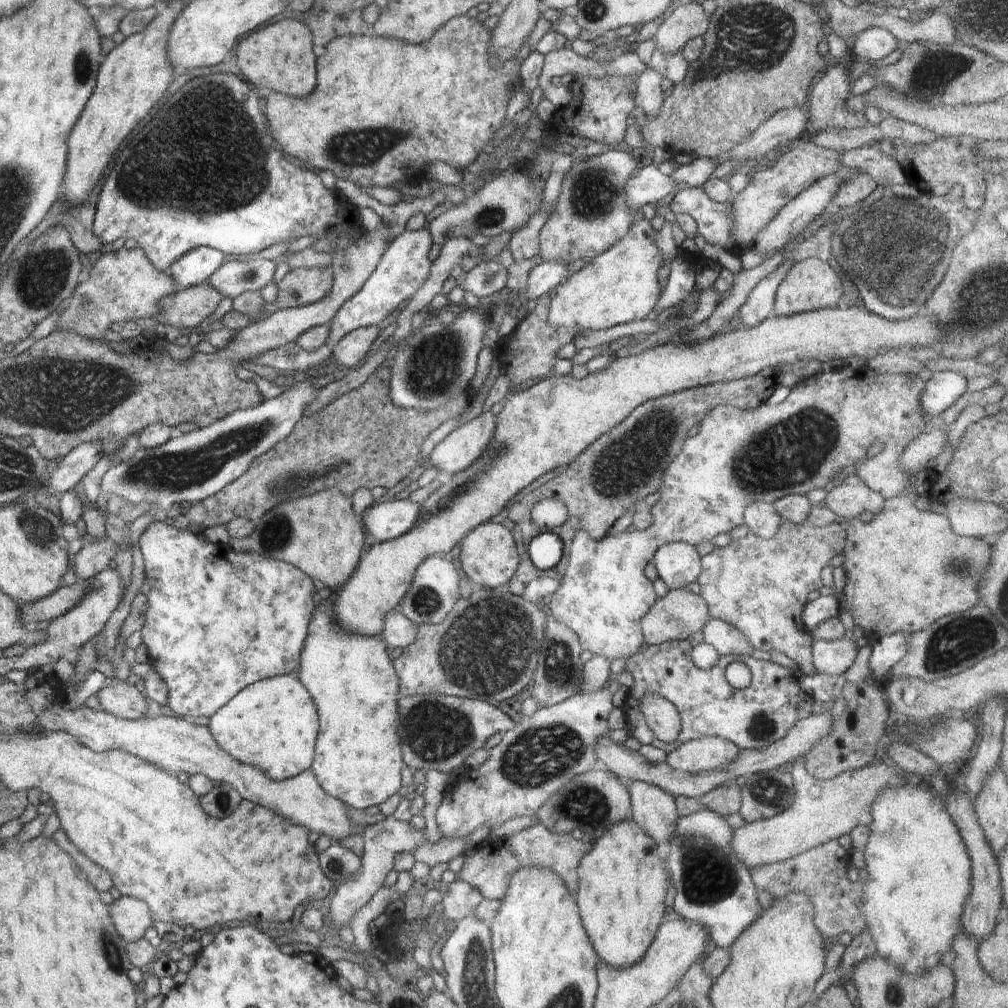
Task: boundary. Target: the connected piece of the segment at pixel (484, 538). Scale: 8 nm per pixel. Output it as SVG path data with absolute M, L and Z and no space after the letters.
M486 521L473 528L464 538L460 546L460 566L464 574L470 578L472 585L484 586L488 589L497 589L502 585L509 584L517 572L520 562L518 547L512 531L502 523Z

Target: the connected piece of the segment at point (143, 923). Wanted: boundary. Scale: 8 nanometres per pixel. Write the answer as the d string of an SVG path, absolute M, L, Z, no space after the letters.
M124 895L114 899L110 904L110 915L113 916L118 934L128 940L128 943L140 941L144 936L144 930L154 924L152 914L146 908L146 902Z

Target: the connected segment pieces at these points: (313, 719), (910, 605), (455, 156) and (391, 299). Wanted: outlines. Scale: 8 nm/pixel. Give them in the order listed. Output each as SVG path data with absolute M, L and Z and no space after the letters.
M280 675L249 684L233 696L209 718L208 730L216 744L234 760L256 766L262 774L275 781L292 778L311 768L319 733L319 718L315 704L300 680L293 675Z
M910 486L909 489L902 492L900 496L885 499L883 509L878 512L870 522L863 522L860 517L856 517L852 518L852 520L848 519L848 522L844 525L846 531L845 547L840 557L838 557L838 561L840 561L842 570L844 570L845 584L840 593L839 604L843 610L850 612L854 624L862 628L864 636L869 641L873 641L884 635L898 634L898 632L900 632L900 634L911 634L919 630L924 630L928 628L930 624L942 618L944 614L950 614L950 612L959 614L969 608L974 608L974 606L980 604L981 601L980 595L978 594L978 586L980 586L980 582L983 582L984 574L986 574L986 566L990 564L990 550L988 550L988 546L986 546L986 542L990 541L970 537L964 538L964 544L962 544L962 536L954 534L954 530L950 528L950 522L946 516L933 511L919 510L914 504L914 497L914 489Z
M467 14L464 16L455 16L445 22L426 42L420 44L408 44L404 40L398 38L378 38L366 36L351 36L334 37L326 45L326 54L317 58L317 86L316 90L306 96L306 98L290 97L280 92L270 92L268 100L266 100L266 122L268 126L274 128L276 124L276 134L274 138L278 140L278 148L283 153L294 156L304 162L308 162L318 168L318 170L329 170L336 176L343 180L350 180L356 186L394 186L400 180L412 178L426 179L426 168L434 162L444 162L452 168L456 168L462 172L466 164L474 162L478 155L482 153L482 148L487 144L491 144L494 136L504 124L506 118L506 107L508 106L510 92L519 86L519 70L520 64L516 59L506 60L506 64L498 64L494 66L490 60L490 50L488 46L492 38L492 31L483 22L476 18L470 18Z
M425 228L416 232L404 230L402 234L394 237L386 252L382 254L376 270L364 282L364 286L342 304L331 320L330 334L326 340L330 350L334 350L334 346L338 346L338 342L349 332L360 327L380 324L404 300L411 299L422 288L422 284L428 280L432 266L429 259L432 244L431 232Z

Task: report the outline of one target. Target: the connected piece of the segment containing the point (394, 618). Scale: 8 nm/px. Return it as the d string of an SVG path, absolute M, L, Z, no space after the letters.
M394 611L384 618L383 637L390 648L408 648L414 644L417 635L417 625L401 612Z

